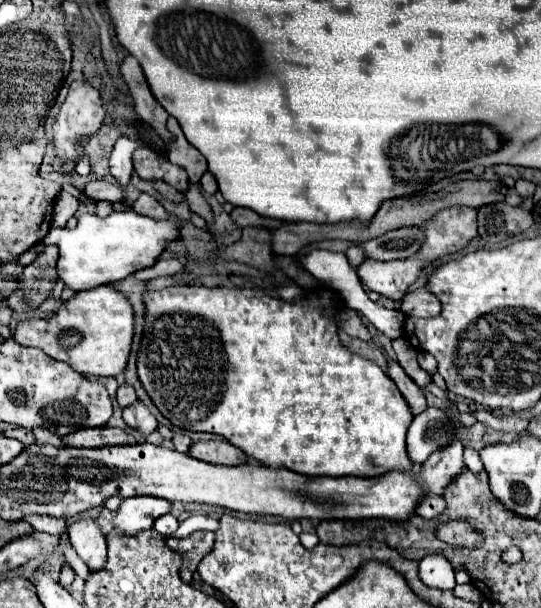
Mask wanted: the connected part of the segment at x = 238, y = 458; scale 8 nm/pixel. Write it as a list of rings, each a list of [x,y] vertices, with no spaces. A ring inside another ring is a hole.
[[[210,440],[210,442],[196,442],[190,452],[192,458],[202,460],[202,462],[210,462],[210,464],[224,464],[224,466],[240,466],[248,462],[248,456],[232,446],[226,440]]]

